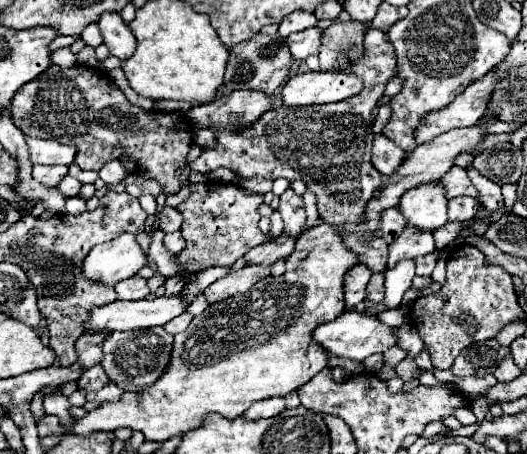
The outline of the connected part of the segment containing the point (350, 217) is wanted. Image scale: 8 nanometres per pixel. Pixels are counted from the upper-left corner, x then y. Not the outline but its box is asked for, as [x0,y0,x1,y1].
[190,27,396,273]

